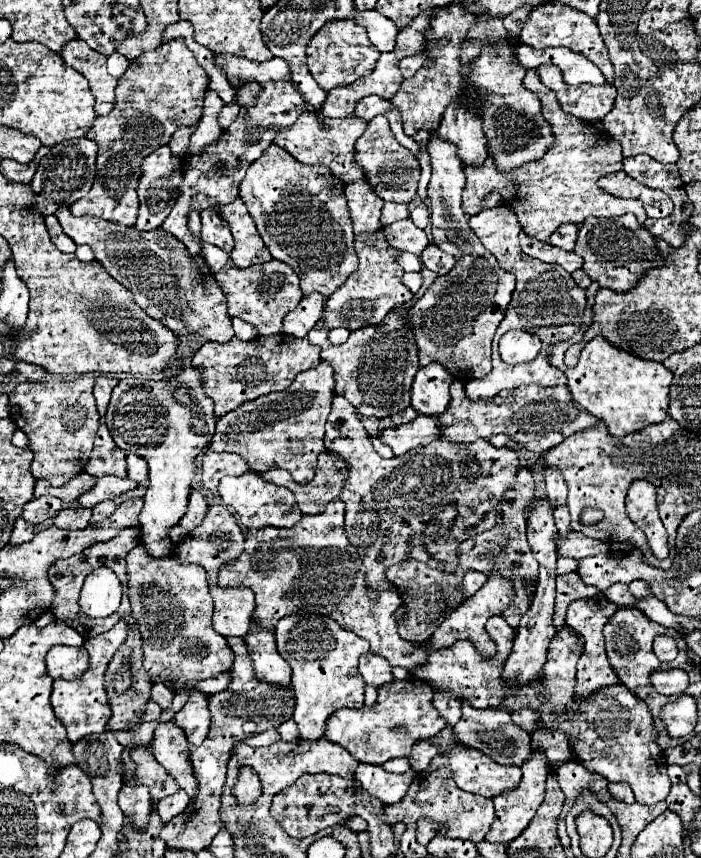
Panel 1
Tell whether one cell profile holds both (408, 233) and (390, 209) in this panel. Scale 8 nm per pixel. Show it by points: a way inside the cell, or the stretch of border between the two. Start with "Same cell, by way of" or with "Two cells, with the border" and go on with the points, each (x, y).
Two cells, with the border (384, 226), (391, 225), (391, 223), (394, 223), (395, 221), (410, 218)

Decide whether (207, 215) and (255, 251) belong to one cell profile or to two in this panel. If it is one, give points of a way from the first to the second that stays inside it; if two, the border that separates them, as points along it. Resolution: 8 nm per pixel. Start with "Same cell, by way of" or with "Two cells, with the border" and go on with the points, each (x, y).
Two cells, with the border (216, 208), (218, 209), (220, 216), (223, 216), (223, 219), (226, 219), (229, 222), (229, 227), (234, 239), (234, 247), (232, 253), (230, 254)

